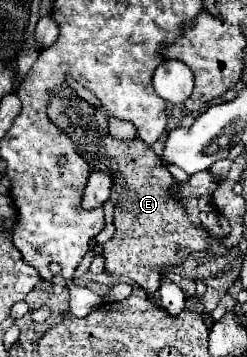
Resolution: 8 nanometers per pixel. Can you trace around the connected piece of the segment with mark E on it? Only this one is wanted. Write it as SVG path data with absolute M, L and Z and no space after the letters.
M68 84L58 86L52 94L52 100L48 102L48 108L46 108L48 120L52 120L54 126L60 126L74 140L76 152L90 164L92 172L106 172L112 176L110 202L114 204L116 234L114 234L112 242L102 244L102 256L106 260L104 272L112 278L130 276L132 282L136 282L140 288L144 288L148 292L148 296L152 296L160 288L160 274L168 266L180 266L188 258L188 254L192 254L192 252L210 250L212 236L202 226L194 226L188 220L186 210L184 210L184 202L176 194L176 180L164 168L164 164L160 164L160 156L156 156L154 150L144 140L134 138L134 140L126 142L126 140L118 140L110 134L102 136L94 124L94 108L86 100L78 98L76 92Z

